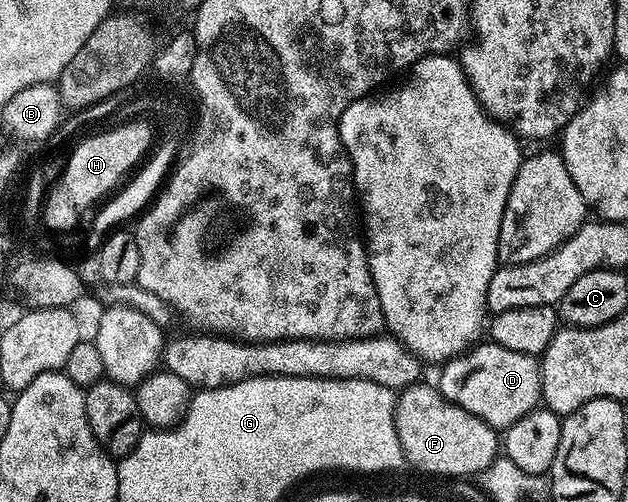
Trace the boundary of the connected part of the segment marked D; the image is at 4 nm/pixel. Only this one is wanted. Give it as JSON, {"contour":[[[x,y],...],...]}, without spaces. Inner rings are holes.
{"contour":[[[480,342],[468,349],[463,356],[448,361],[439,369],[438,387],[449,404],[457,404],[462,410],[482,418],[490,427],[507,430],[526,414],[530,414],[541,403],[540,395],[540,362],[537,357],[518,354],[514,350],[506,350],[491,342]]]}

